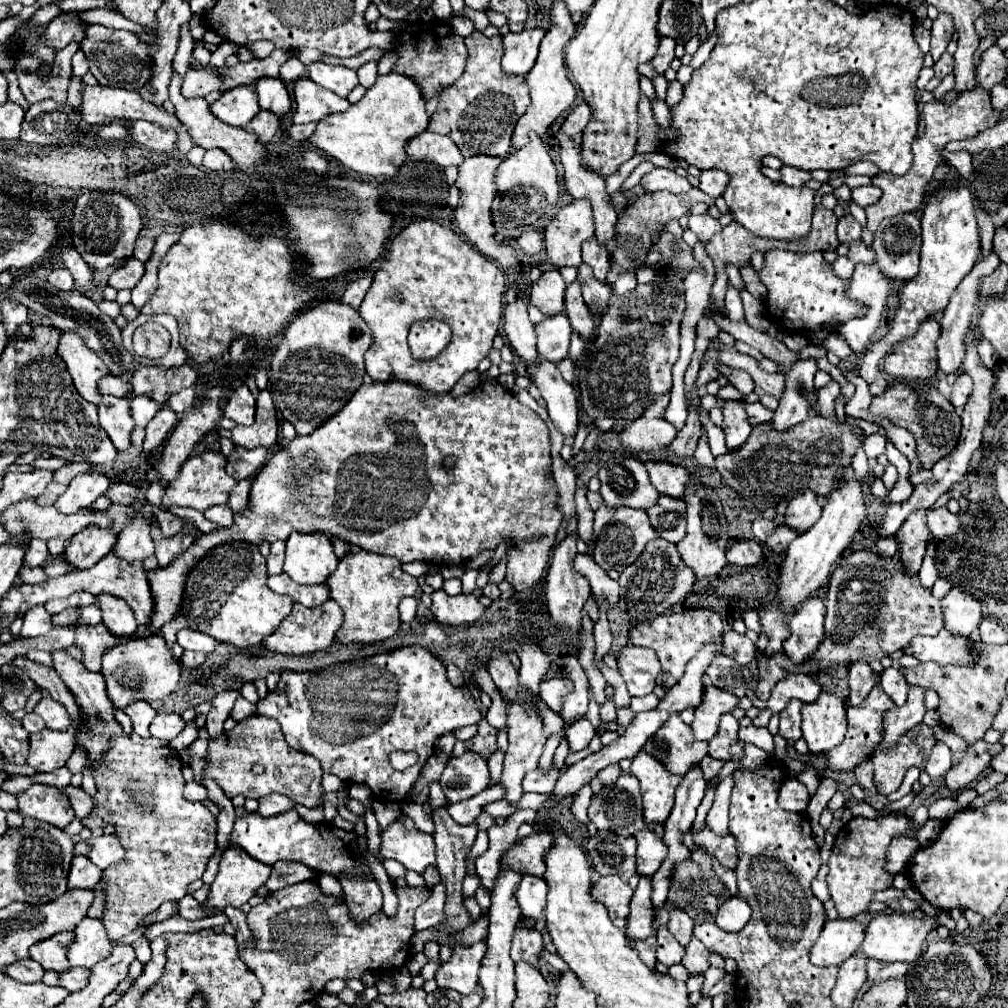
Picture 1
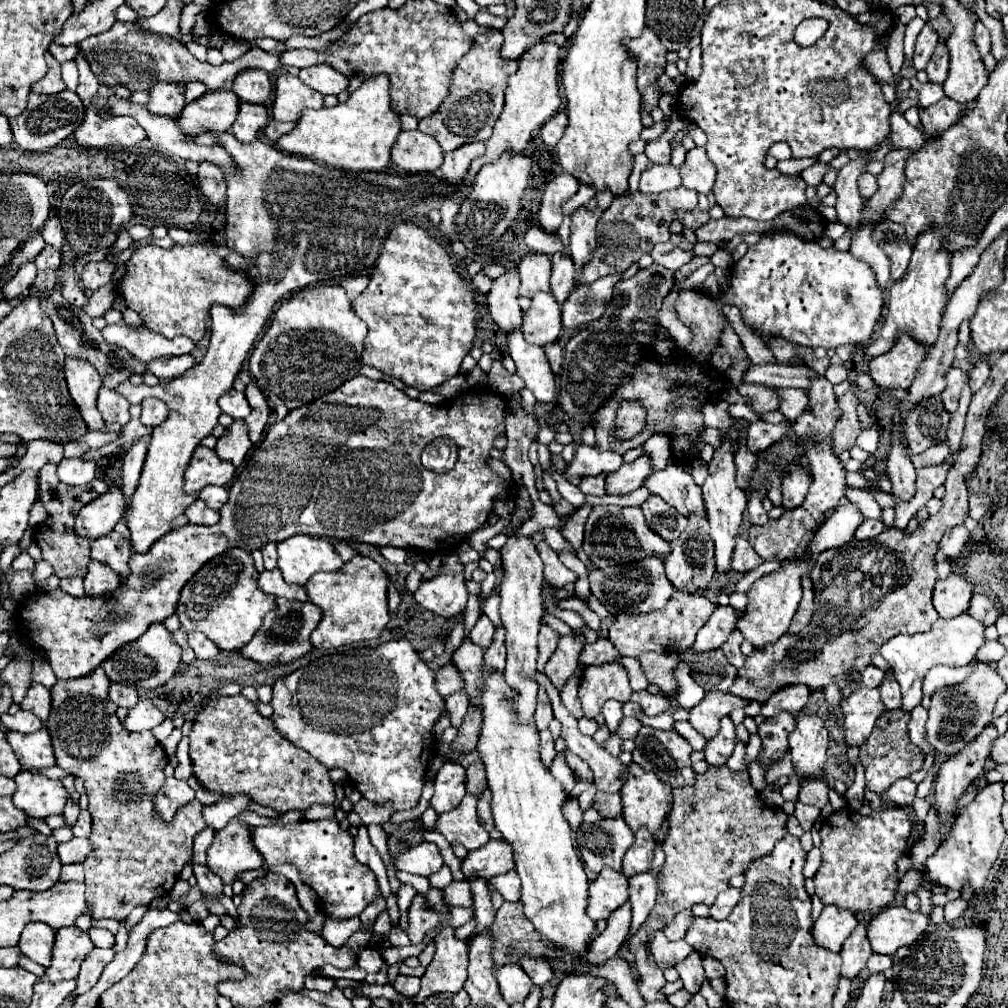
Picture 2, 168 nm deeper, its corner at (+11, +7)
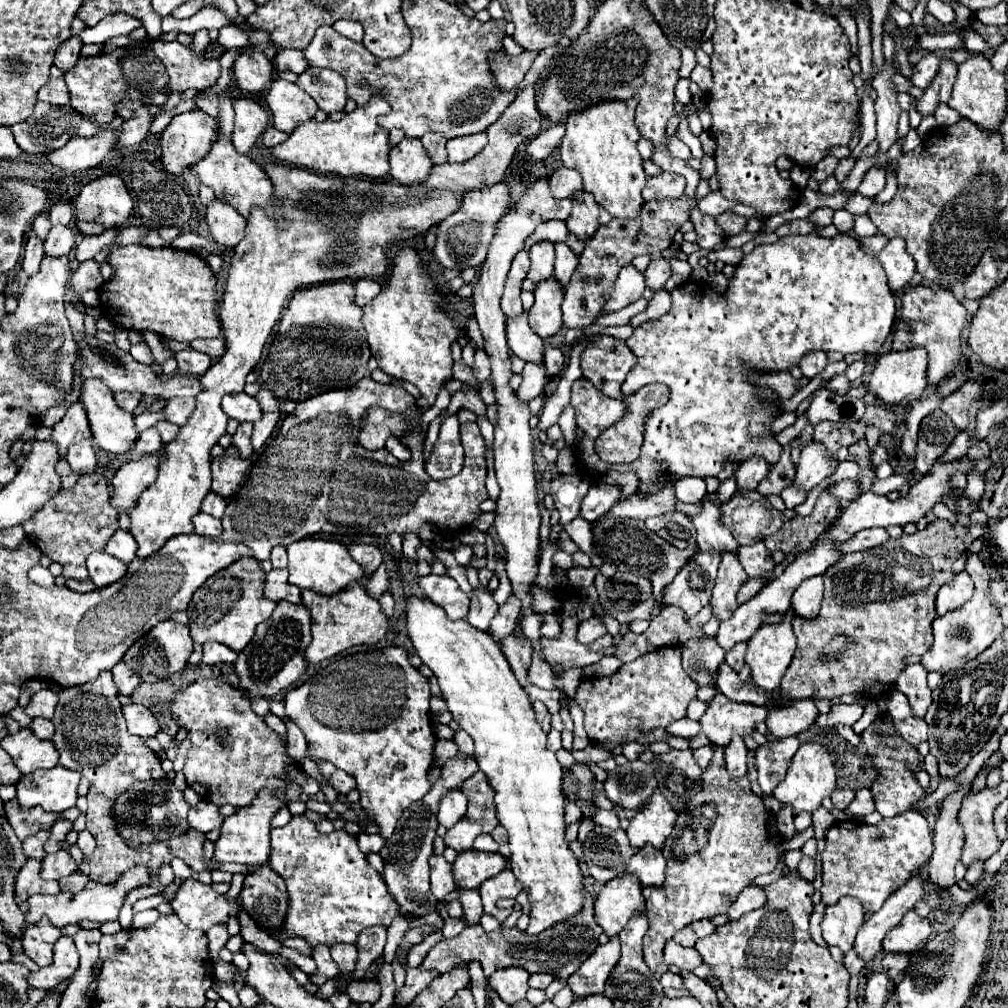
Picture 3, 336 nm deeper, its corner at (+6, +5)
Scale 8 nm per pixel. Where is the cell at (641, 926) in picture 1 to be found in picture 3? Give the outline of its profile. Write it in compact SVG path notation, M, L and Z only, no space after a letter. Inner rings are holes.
M617 936L609 938L609 942L603 946L597 946L597 950L567 980L573 994L579 998L587 994L603 992L613 966L619 962L619 956L621 956L621 944Z

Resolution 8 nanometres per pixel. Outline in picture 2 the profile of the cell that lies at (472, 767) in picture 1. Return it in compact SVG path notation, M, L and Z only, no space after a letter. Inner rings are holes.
M446 762L436 772L434 782L434 796L430 800L430 806L436 810L436 814L450 812L456 808L464 798L464 768L458 762Z

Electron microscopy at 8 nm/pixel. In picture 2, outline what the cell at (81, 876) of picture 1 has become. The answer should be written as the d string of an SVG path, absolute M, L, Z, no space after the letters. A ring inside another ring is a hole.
M66 864L66 866L62 866L60 882L84 882L82 864Z

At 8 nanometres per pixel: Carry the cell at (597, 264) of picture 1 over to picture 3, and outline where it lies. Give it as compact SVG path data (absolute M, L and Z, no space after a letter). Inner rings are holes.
M581 190L575 196L575 206L571 216L567 218L567 228L571 234L577 236L577 240L587 242L599 228L599 206L593 198L593 194Z

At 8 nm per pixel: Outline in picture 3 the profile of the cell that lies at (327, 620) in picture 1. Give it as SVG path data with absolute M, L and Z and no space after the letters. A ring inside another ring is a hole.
M281 600L275 612L257 626L257 632L249 646L239 652L235 662L235 670L241 678L241 688L249 692L249 696L273 698L275 694L287 690L293 682L301 678L307 668L305 648L311 640L311 614L303 604L291 604Z

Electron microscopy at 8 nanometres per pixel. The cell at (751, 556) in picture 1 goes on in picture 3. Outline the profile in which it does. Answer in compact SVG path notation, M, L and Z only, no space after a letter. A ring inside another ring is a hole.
M755 542L751 546L739 546L737 552L739 552L741 564L743 564L749 578L767 576L775 566L775 562L771 558L771 552L765 550L763 542Z

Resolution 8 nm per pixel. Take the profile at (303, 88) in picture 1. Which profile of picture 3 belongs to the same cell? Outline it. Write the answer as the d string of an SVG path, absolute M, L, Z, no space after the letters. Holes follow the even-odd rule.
M275 80L265 100L273 112L273 126L287 134L293 132L299 122L313 118L319 108L305 90L287 80Z

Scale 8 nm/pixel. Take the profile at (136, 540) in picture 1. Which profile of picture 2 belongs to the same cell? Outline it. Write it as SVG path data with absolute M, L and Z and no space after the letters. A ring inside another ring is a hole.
M142 438L138 442L134 442L124 456L124 466L122 466L122 490L126 494L126 498L130 498L136 490L136 482L140 478L142 466L144 466L144 456L148 452L148 438Z

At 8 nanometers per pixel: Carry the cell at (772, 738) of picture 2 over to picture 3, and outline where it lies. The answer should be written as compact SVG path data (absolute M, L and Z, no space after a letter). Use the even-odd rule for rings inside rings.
M783 736L775 742L767 742L759 746L757 756L757 772L759 772L759 786L765 794L773 794L775 786L785 778L785 770L789 768L791 758L799 750L797 736Z

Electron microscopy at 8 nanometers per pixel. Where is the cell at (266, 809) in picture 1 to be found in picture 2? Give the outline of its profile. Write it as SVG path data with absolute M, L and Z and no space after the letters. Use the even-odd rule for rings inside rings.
M224 796L220 798L216 804L210 804L210 806L204 806L204 820L210 828L214 830L220 830L228 824L230 818L238 816L240 812L246 810L246 806L250 804L252 800L246 798L246 796Z

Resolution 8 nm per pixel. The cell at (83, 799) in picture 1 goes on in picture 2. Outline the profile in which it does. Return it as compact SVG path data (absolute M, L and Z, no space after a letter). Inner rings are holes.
M82 810L82 812L80 812L80 818L78 818L78 824L72 828L72 832L74 832L74 836L88 838L88 836L90 836L90 826L92 826L90 814L88 814L88 810Z

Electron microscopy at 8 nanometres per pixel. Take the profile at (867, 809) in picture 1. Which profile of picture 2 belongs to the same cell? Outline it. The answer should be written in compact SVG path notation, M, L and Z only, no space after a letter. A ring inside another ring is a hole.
M806 780L800 784L798 800L816 808L824 808L828 804L828 784L820 780Z

